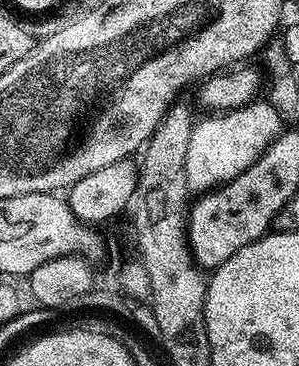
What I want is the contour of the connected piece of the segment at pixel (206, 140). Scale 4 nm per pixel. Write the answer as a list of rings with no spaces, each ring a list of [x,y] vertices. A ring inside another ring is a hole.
[[[257,98],[239,108],[218,111],[209,114],[206,120],[198,119],[193,126],[191,142],[187,146],[187,182],[190,189],[208,190],[216,188],[218,184],[226,184],[234,180],[240,172],[247,170],[267,150],[267,146],[283,131],[283,119],[268,102]]]

